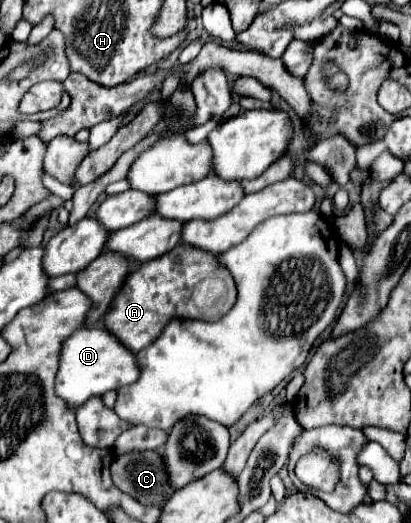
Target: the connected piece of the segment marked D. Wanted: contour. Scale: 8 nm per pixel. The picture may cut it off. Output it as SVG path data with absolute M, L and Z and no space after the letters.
M85 328L69 336L63 344L61 364L55 380L57 396L67 400L71 408L79 408L91 396L103 396L109 390L119 390L127 384L133 384L139 378L139 364L133 352L127 352L115 336L107 332L107 328Z

